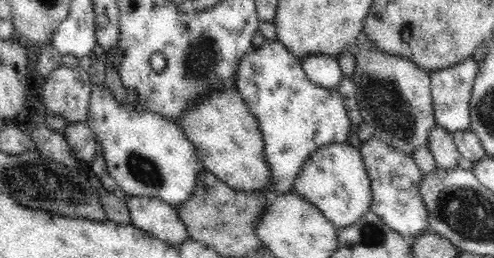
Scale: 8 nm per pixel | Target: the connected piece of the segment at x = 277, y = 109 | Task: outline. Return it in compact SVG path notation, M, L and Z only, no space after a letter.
M266 39L260 47L252 46L247 51L236 75L234 89L246 100L263 129L277 195L293 190L297 172L314 151L332 143L348 142L351 131L352 123L338 90L312 83L301 62L282 42Z

